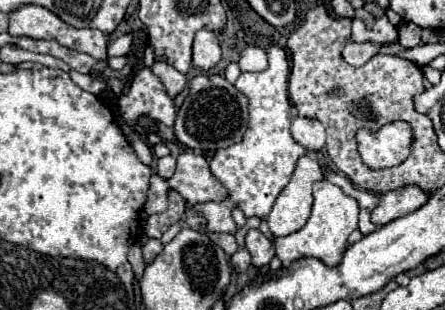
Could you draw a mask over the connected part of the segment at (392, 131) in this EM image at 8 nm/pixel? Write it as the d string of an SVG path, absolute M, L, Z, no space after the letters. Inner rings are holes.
M393 122L383 126L383 130L371 134L369 130L357 132L359 152L367 166L389 168L397 166L411 152L411 128L407 122Z

